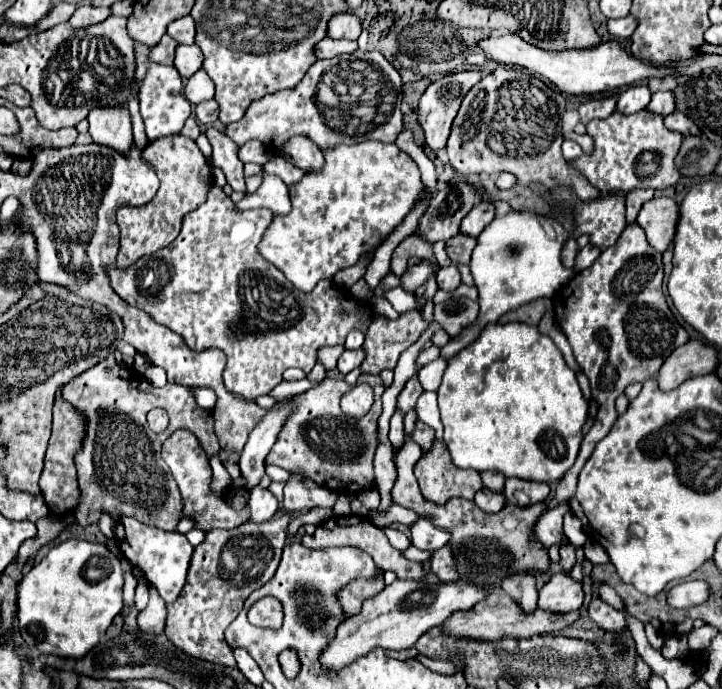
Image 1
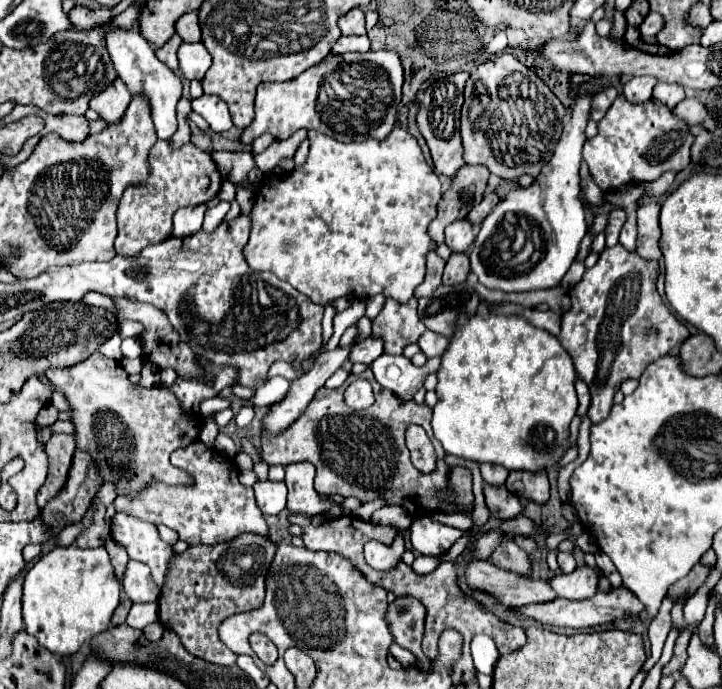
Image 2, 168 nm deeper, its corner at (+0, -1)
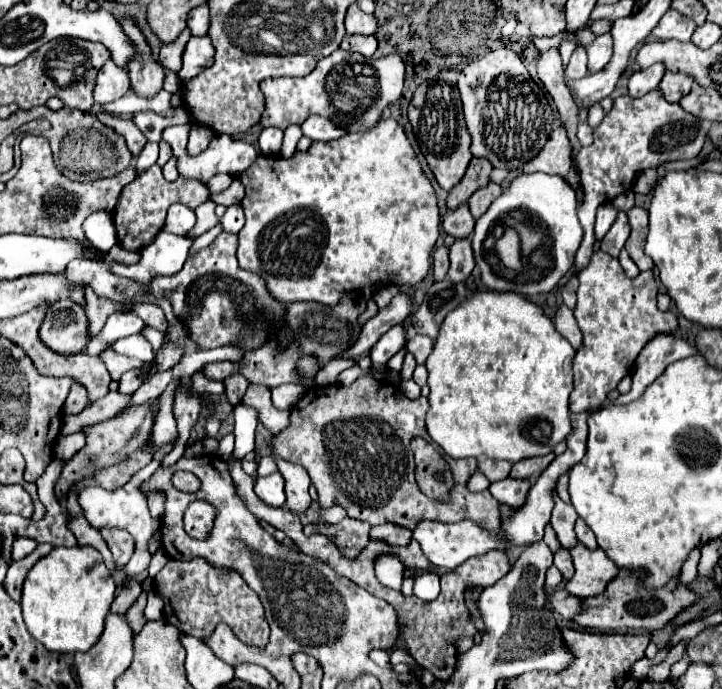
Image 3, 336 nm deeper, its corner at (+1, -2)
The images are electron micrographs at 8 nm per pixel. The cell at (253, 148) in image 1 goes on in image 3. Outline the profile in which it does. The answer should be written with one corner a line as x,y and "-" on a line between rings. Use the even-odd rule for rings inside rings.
267,127
261,131
261,137
259,137
259,147
261,147
261,153
271,157
271,155
279,155
279,149
281,149
281,141
283,141
283,131
277,129
277,127

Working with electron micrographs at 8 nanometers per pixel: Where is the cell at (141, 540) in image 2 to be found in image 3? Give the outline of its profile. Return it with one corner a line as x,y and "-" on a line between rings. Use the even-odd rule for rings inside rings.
175,441
173,443
167,443
163,445
159,451
155,451
153,459
149,465
145,465
143,469
139,469
129,483
125,483
121,489
115,489
115,491
105,491
103,487
85,487
79,491
79,507
83,509
83,515
85,519
95,527
95,529
101,529
101,527
119,527
119,529
125,529
133,535
135,539
135,553
131,557
131,561
125,565
125,573
129,573
129,577
135,577
137,573
145,571
149,567
149,561
151,561
151,555
147,551
147,541
151,539
151,535
155,533
155,529
159,529
159,523
153,521
153,517
149,515
149,509
147,509
147,499
145,499
145,493
139,489
161,465
161,461
165,459
165,455
171,453
171,449
175,447

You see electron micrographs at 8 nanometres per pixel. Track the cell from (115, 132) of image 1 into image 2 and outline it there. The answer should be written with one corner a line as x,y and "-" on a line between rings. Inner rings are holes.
118,78
114,84
110,84
104,92
100,92
98,96
94,96
90,100
90,108
94,112
98,112
100,120
104,120
108,126
118,124
130,104
132,96
126,90
124,82

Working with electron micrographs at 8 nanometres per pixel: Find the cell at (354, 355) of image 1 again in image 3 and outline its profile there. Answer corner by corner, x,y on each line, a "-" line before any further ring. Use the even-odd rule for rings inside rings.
395,325
385,333
371,349
371,361
375,367
385,365
395,353
399,353
407,343
407,331
405,325

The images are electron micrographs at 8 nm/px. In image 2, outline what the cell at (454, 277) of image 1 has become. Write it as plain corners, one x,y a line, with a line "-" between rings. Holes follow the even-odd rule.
452,254
452,256
450,256
450,260
446,262
444,276
442,276
442,284
446,284
446,286
462,284
462,282
466,280
468,272
470,272
468,254

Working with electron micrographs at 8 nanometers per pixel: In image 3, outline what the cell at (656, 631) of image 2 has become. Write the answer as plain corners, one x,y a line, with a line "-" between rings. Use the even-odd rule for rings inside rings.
701,547
693,549
693,553
689,553
689,557
685,559
683,567
681,567
681,583
687,585
697,577
697,565
699,565
699,557
701,557

